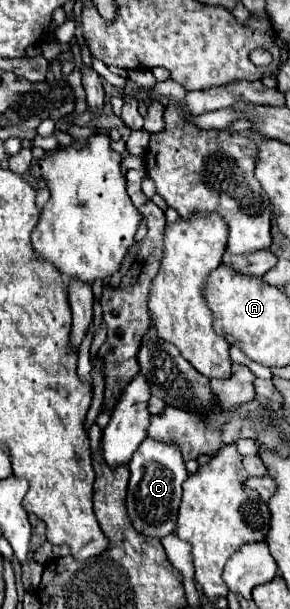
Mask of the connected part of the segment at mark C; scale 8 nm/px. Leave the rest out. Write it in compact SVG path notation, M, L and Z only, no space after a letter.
M145 438L135 450L129 462L129 492L127 492L127 512L137 532L145 536L163 538L175 530L177 510L181 502L181 484L187 478L187 468L181 458L181 450L175 442L163 442L155 438Z

